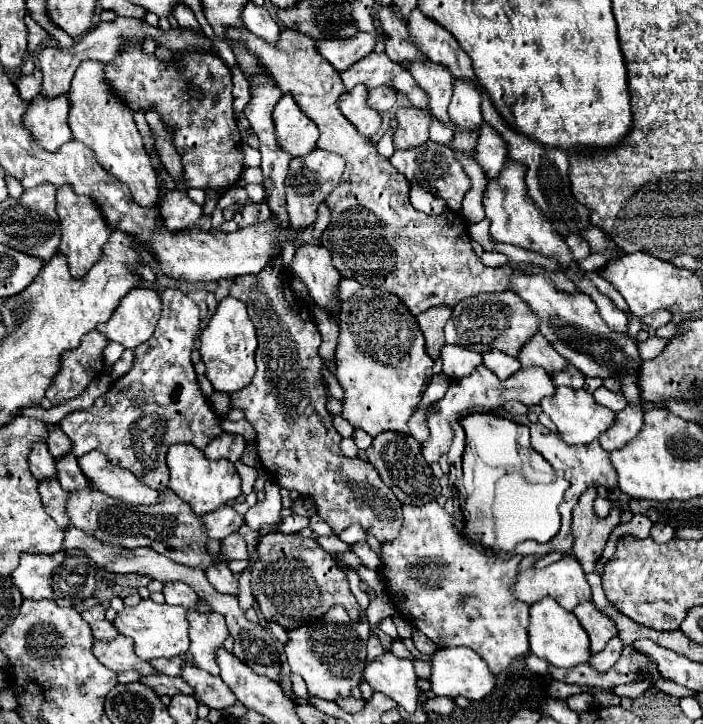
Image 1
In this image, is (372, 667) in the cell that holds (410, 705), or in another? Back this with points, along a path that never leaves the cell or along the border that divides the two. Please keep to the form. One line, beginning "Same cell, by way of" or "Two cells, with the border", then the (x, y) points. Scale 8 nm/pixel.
Same cell, by way of (394, 680)

